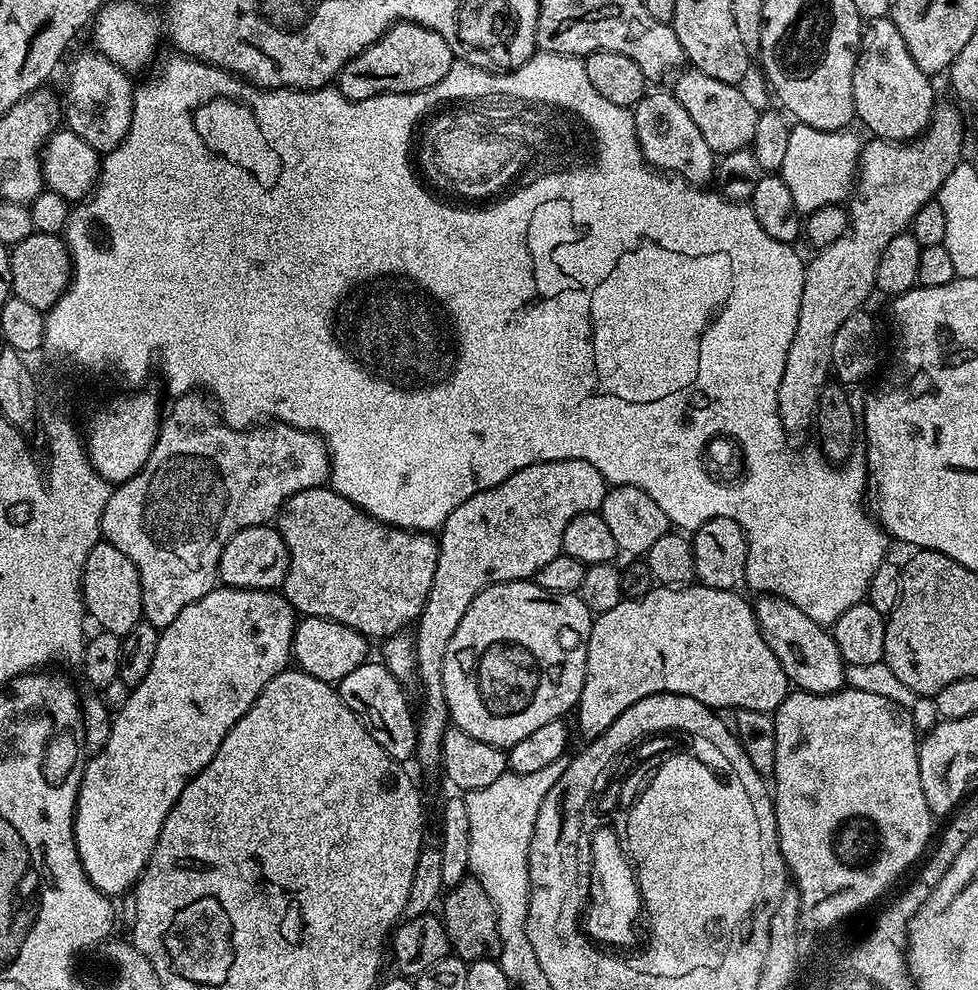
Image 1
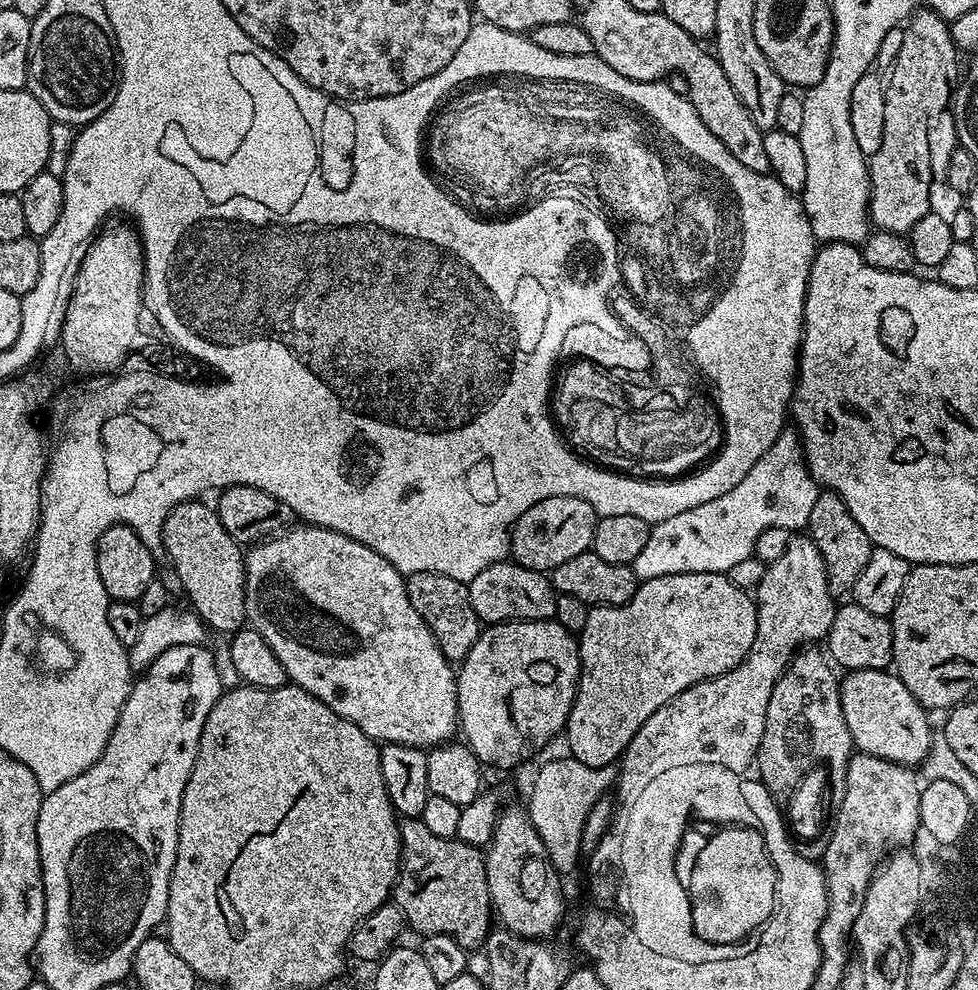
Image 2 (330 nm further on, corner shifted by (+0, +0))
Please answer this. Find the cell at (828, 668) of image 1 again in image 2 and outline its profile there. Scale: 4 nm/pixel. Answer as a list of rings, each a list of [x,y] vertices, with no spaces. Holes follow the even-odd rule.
[[[879,668],[878,670],[849,671],[848,677],[840,680],[840,701],[842,714],[846,718],[846,726],[852,735],[853,745],[859,751],[889,760],[905,766],[923,765],[926,754],[932,745],[934,729],[928,725],[929,713],[917,702],[914,694],[906,690],[895,671]]]

